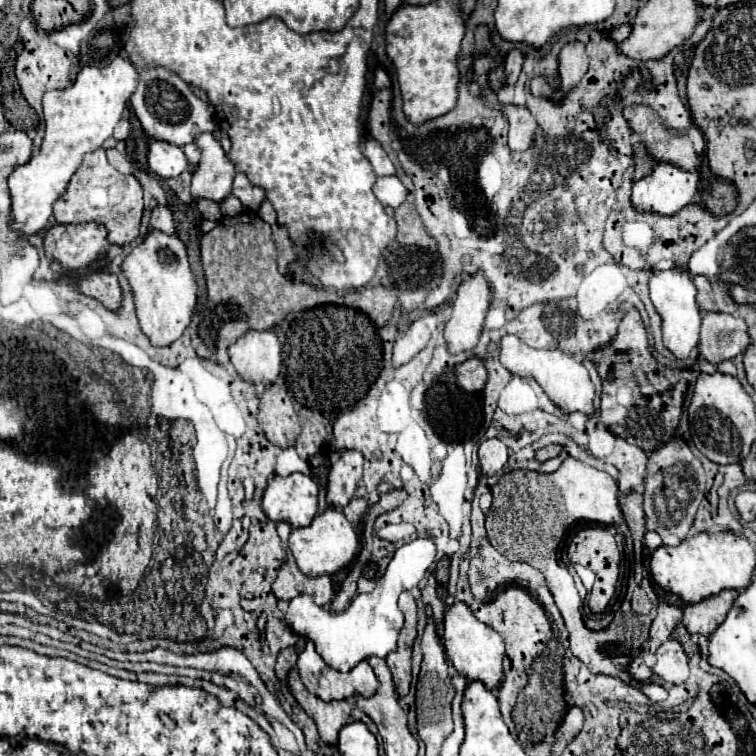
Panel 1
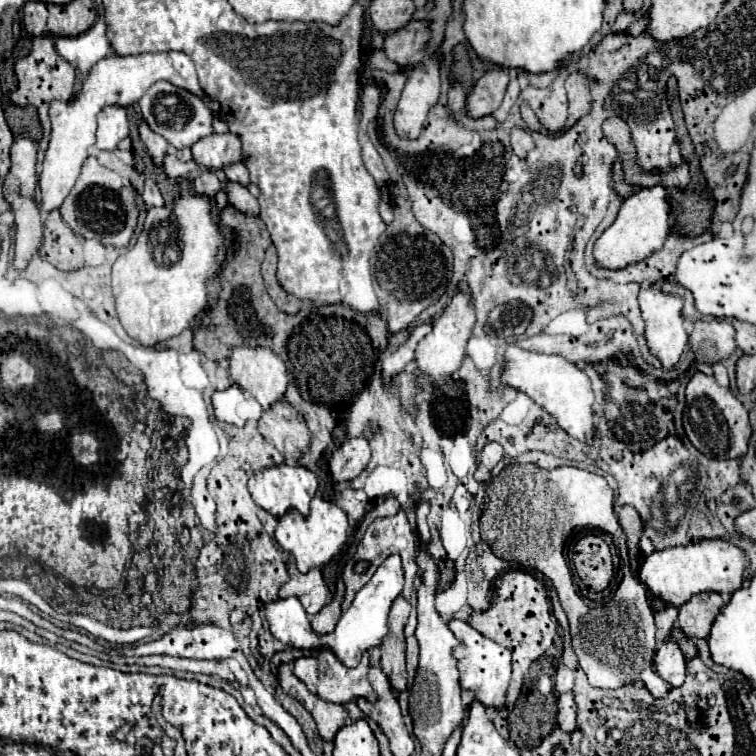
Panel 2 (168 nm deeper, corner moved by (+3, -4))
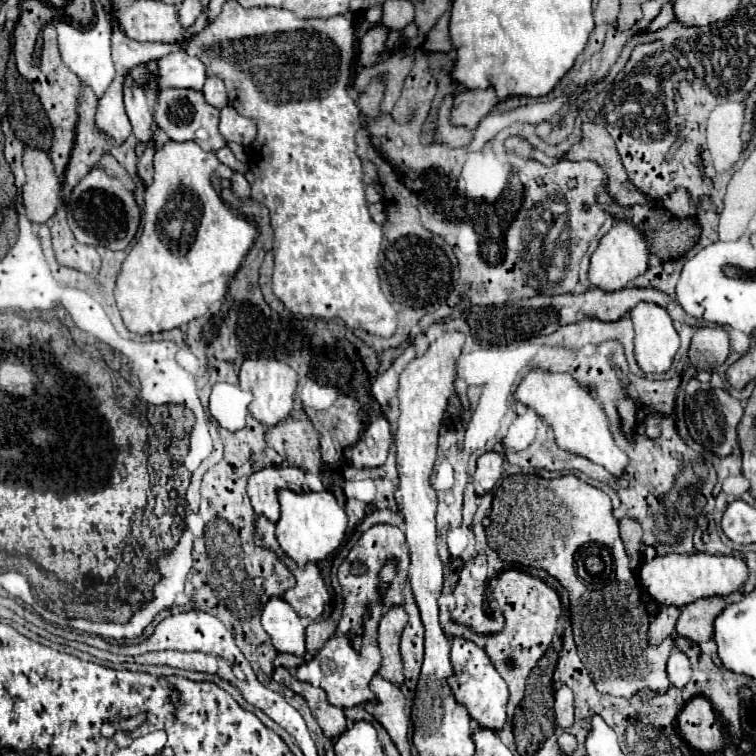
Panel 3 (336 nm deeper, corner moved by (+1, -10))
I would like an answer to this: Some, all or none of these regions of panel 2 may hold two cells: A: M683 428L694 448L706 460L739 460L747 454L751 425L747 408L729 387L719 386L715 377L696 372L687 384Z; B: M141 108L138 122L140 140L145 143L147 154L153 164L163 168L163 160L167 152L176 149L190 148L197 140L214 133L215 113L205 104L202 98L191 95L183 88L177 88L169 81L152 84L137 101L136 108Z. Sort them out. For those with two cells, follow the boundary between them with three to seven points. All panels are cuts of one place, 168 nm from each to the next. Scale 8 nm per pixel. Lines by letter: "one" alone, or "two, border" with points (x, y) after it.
A: one
B: two, border (140, 120), (143, 120), (151, 130), (158, 133), (171, 148)

